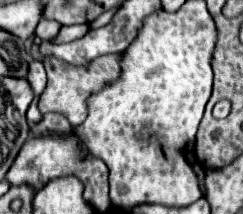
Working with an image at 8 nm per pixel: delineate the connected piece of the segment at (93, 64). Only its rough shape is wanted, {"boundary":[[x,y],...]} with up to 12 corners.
{"boundary":[[122,54],[86,66],[44,58],[40,112],[68,112],[78,126],[88,98],[120,76]]}

